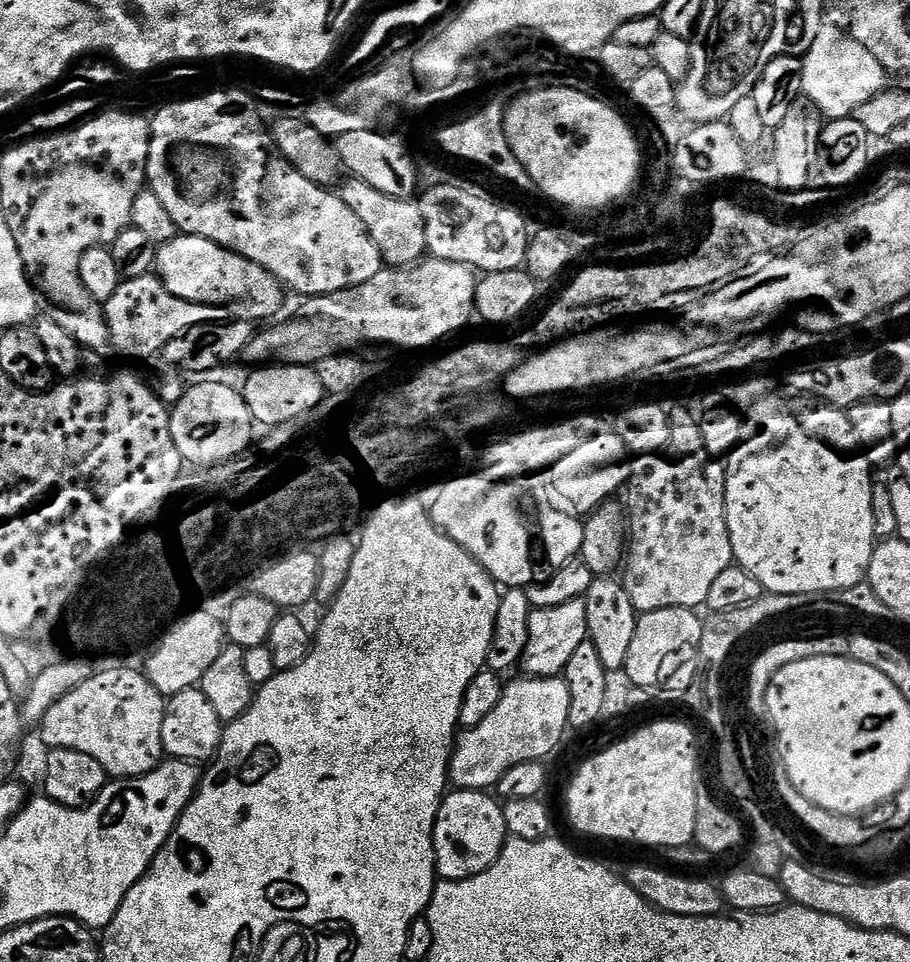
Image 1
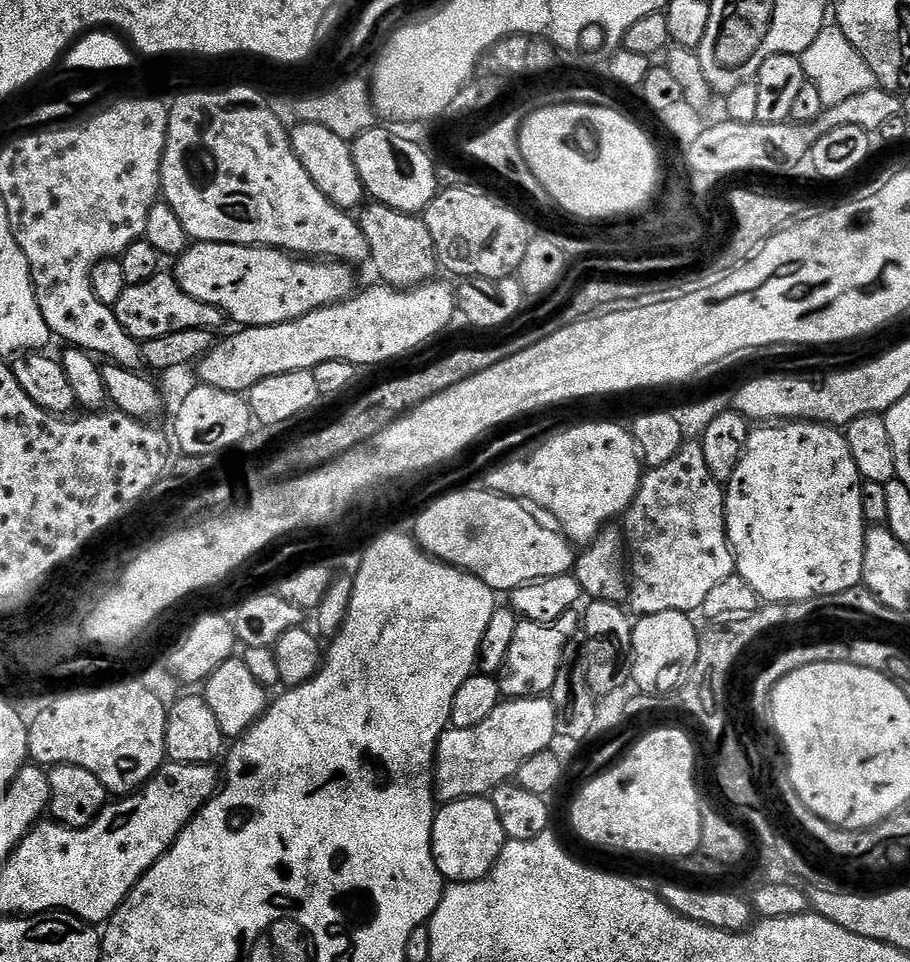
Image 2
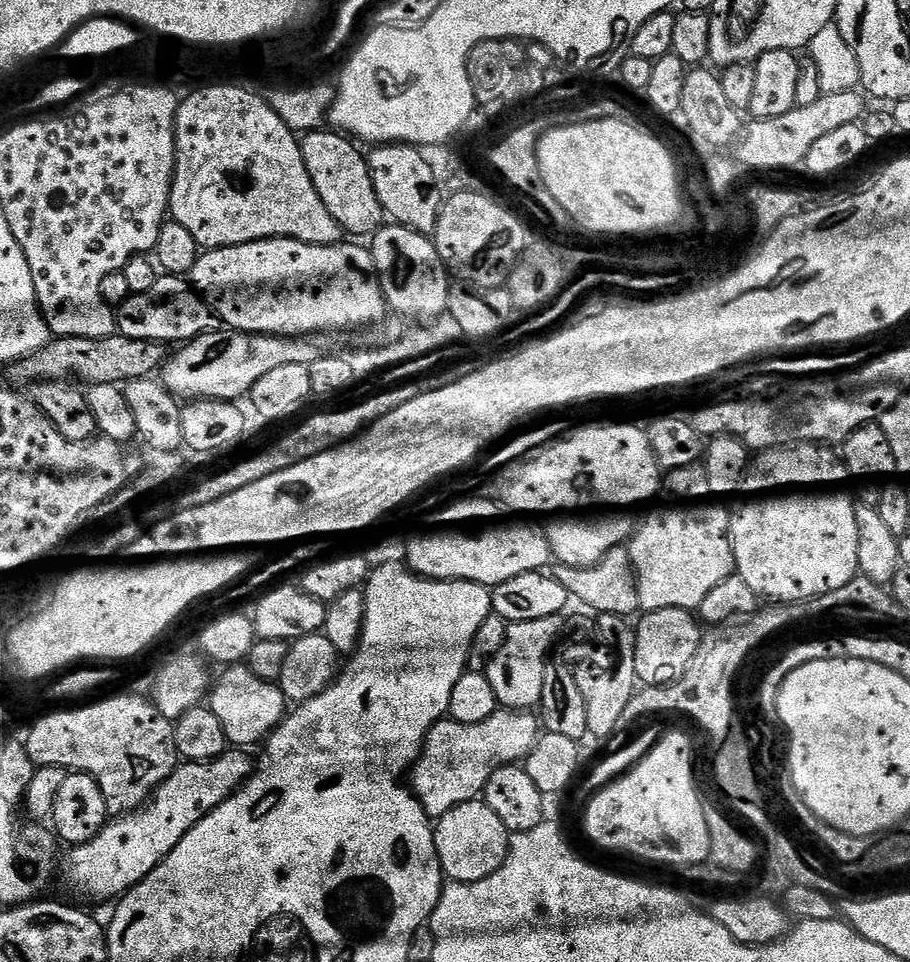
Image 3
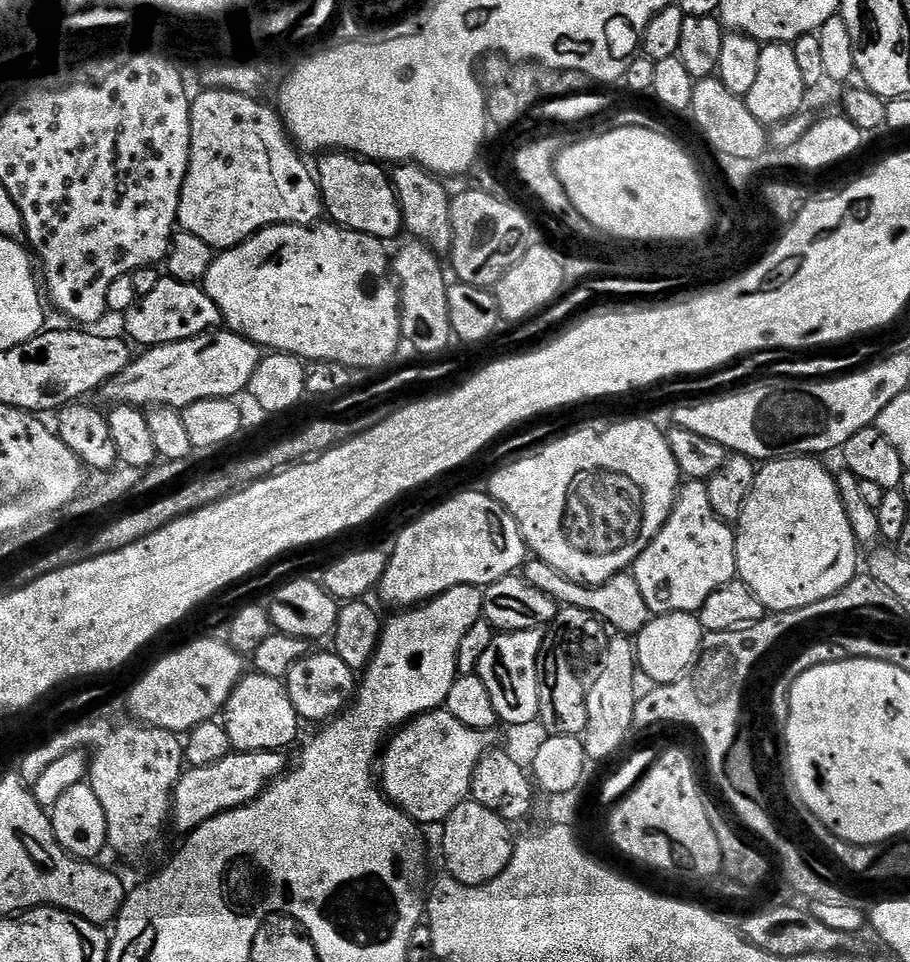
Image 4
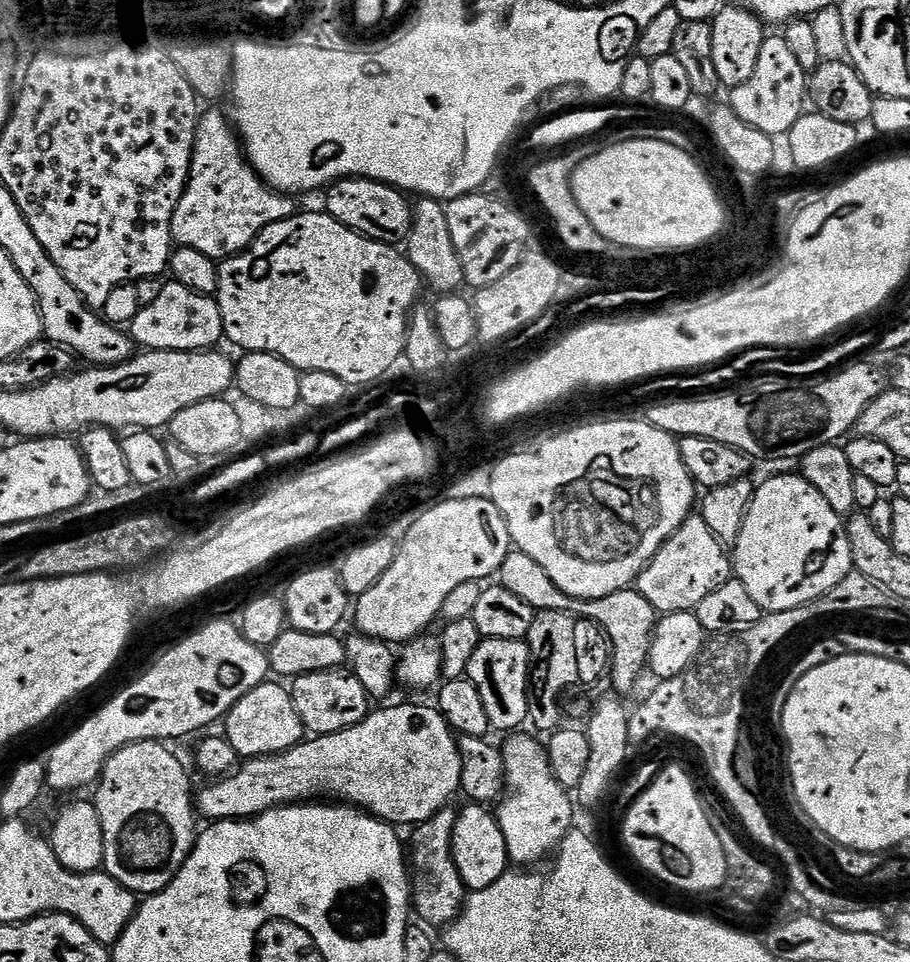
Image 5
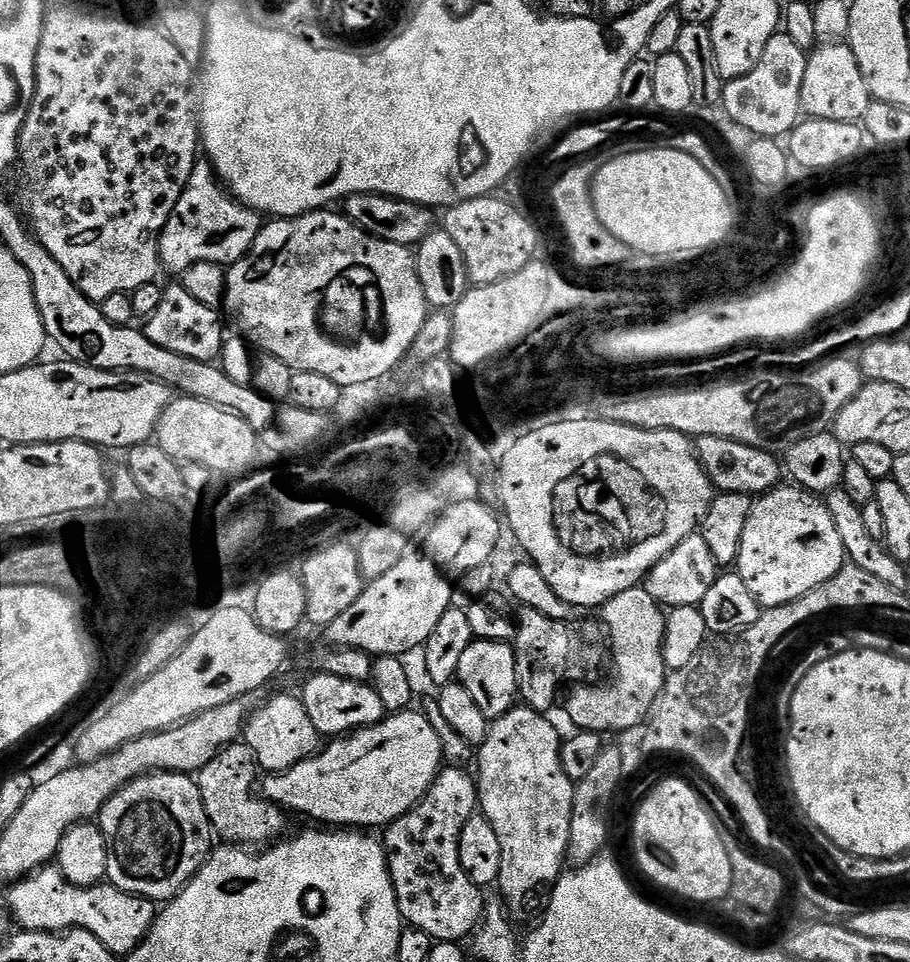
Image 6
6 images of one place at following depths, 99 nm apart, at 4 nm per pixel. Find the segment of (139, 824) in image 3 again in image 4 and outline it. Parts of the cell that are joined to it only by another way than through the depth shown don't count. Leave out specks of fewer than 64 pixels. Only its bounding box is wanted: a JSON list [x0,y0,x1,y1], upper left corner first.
[170,750,289,834]

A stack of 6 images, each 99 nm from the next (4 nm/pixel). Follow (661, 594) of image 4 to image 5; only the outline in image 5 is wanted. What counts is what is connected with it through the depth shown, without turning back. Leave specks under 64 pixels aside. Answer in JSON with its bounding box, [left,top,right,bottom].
[634,514,734,614]

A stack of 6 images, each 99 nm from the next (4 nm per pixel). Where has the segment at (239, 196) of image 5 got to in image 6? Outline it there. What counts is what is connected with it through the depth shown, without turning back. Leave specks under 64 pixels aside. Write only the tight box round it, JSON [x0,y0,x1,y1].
[160,159,261,274]

